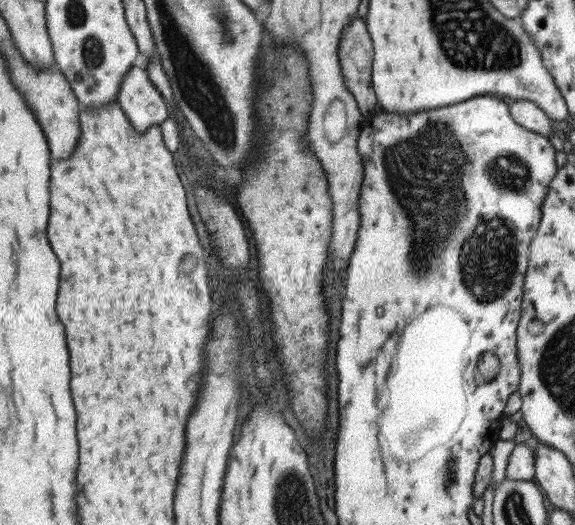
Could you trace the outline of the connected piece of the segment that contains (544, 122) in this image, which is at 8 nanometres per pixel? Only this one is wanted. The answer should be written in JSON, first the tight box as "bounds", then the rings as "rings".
{"bounds":[507,101,556,138],"rings":[[[508,101],[507,109],[509,110],[509,115],[512,117],[512,120],[514,120],[518,126],[522,126],[522,128],[538,133],[546,138],[548,138],[549,134],[556,134],[556,129],[552,127],[552,121],[534,103]]]}

